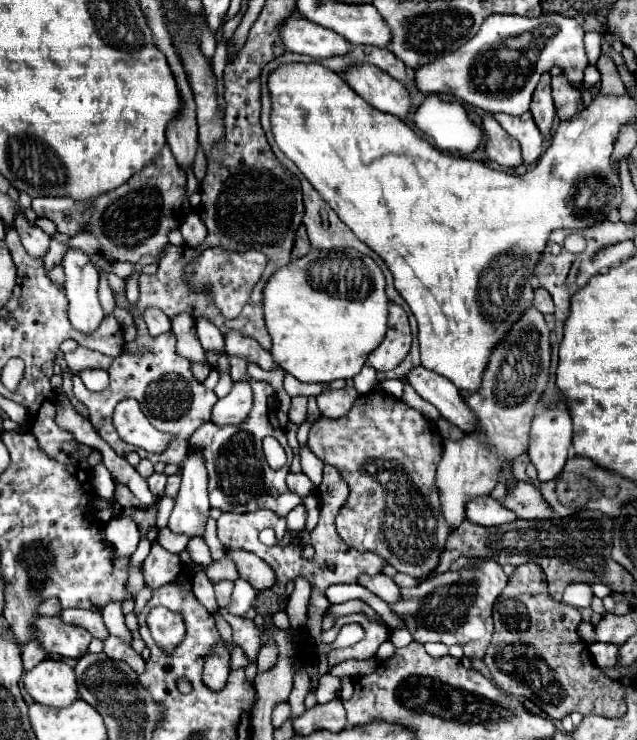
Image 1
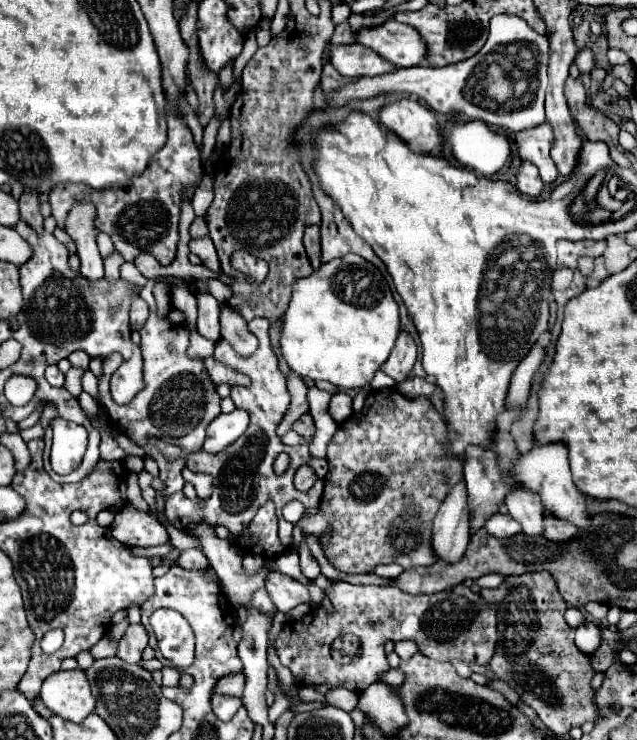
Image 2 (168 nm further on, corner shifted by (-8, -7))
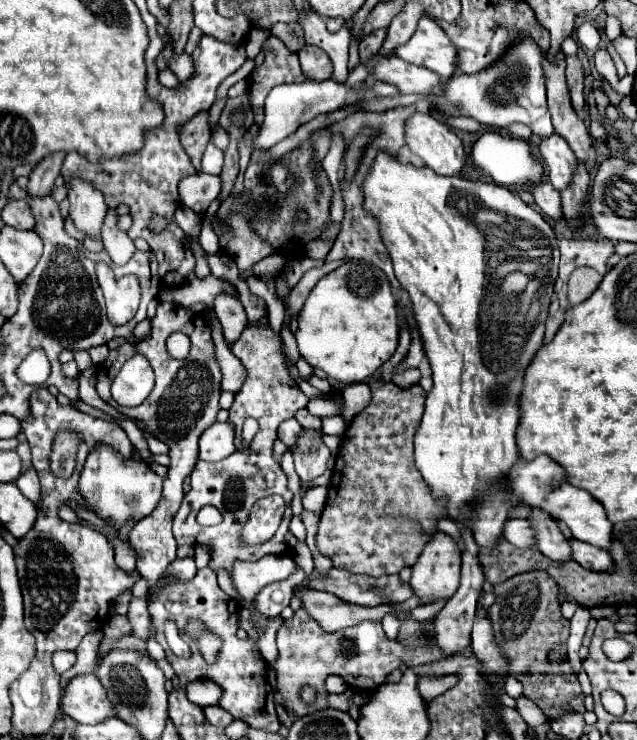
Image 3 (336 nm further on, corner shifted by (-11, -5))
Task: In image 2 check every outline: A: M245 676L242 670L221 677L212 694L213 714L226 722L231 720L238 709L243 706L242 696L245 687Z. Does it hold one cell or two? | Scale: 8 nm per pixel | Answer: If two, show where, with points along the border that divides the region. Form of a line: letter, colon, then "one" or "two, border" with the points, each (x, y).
A: two, border (214, 693), (233, 694), (241, 697)

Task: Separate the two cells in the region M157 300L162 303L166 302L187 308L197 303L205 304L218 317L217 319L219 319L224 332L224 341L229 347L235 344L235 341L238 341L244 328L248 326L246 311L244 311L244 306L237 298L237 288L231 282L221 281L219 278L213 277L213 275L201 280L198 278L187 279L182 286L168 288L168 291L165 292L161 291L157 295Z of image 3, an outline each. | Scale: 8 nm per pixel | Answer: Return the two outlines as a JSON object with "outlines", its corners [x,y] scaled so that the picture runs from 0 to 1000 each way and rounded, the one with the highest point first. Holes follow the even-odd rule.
{"outlines":[[[[330,372],[322,377],[294,377],[286,386],[264,389],[246,399],[250,408],[261,408],[284,415],[317,409],[333,418],[336,403],[345,396],[358,396],[372,400],[372,389],[363,381],[347,380]]],[[[345,396],[336,403],[333,420],[349,439],[352,461],[363,469],[374,461],[383,443],[389,441],[386,420],[375,403],[358,396]]]]}

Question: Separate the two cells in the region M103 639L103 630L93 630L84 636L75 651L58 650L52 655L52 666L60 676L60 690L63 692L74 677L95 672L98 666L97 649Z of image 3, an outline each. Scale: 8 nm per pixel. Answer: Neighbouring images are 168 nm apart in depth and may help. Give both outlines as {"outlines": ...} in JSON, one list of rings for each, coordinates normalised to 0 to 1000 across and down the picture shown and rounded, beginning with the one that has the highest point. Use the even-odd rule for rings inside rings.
{"outlines":[[[[146,851],[132,859],[129,866],[121,872],[118,882],[121,893],[107,908],[97,909],[94,914],[94,932],[99,935],[116,915],[149,908],[154,900],[152,877],[162,864],[162,851]]],[[[91,878],[82,885],[82,900],[93,914],[100,908],[107,908],[118,899],[119,893],[121,885],[118,880]]]]}

